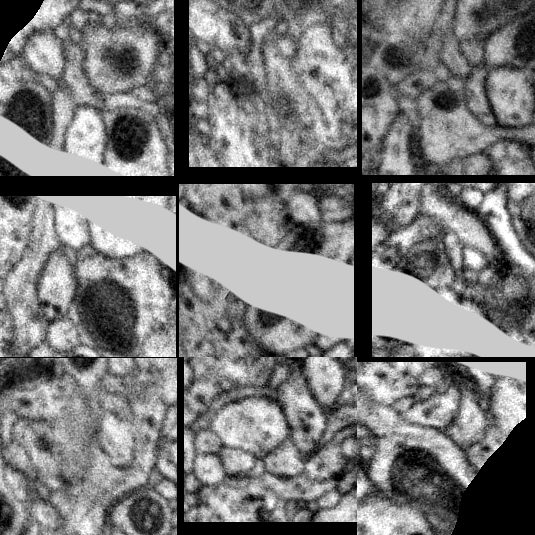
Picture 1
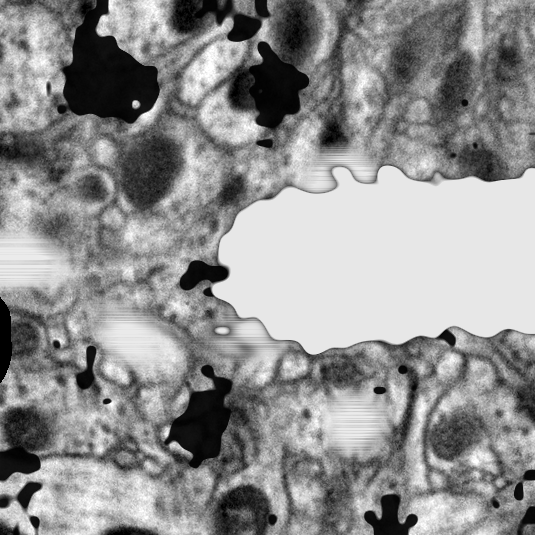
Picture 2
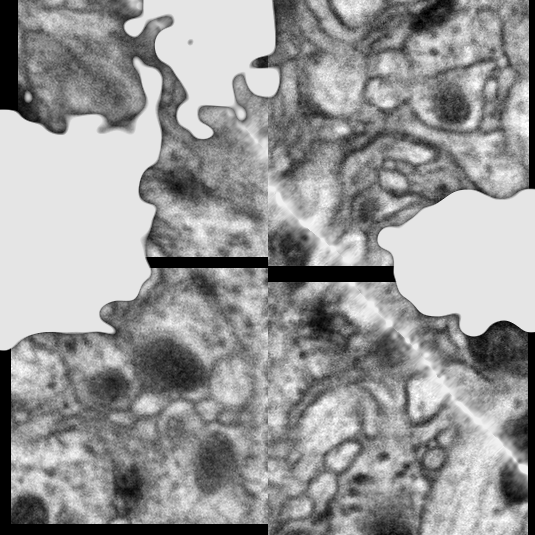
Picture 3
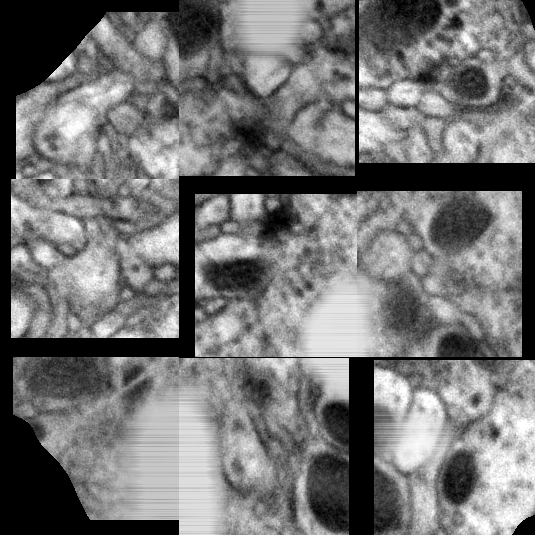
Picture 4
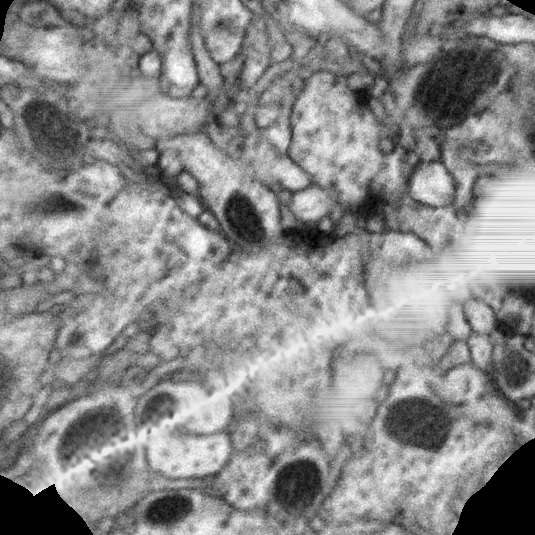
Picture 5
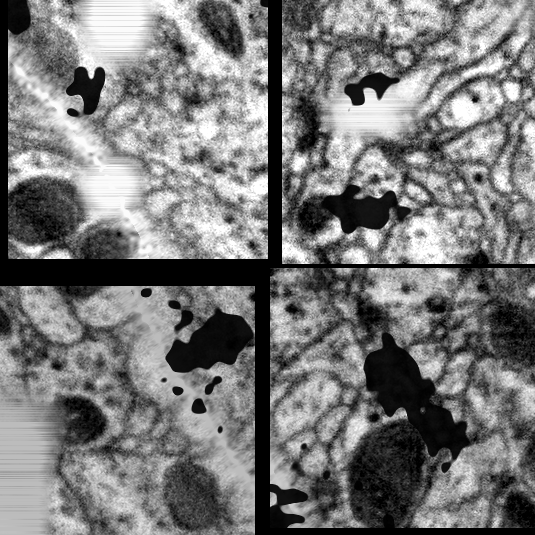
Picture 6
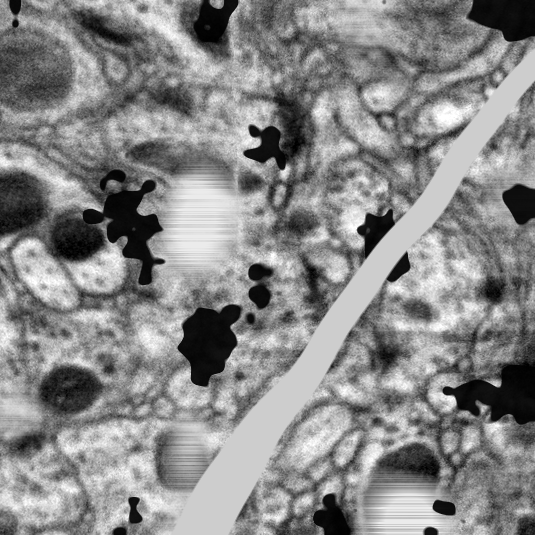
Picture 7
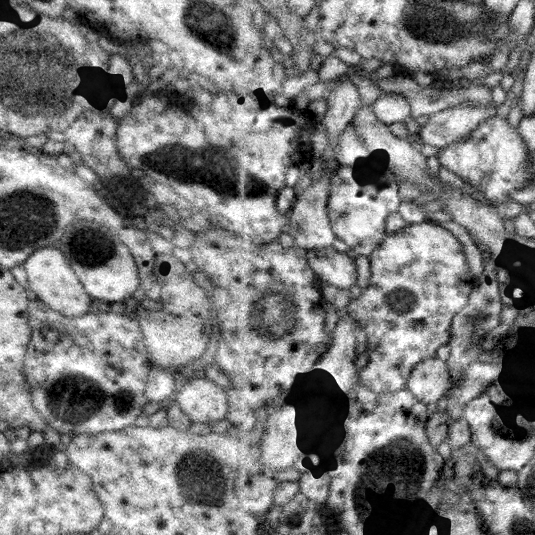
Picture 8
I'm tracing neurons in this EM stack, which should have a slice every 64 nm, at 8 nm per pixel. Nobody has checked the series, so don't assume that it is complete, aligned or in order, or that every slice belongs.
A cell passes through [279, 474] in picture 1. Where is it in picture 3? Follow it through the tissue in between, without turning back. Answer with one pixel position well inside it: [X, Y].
[374, 424]

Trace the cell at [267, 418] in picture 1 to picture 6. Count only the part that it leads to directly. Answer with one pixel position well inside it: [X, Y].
[310, 402]

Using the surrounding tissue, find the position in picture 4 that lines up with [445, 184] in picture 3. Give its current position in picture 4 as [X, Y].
[115, 164]

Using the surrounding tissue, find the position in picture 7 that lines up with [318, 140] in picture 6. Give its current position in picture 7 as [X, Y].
[301, 146]

